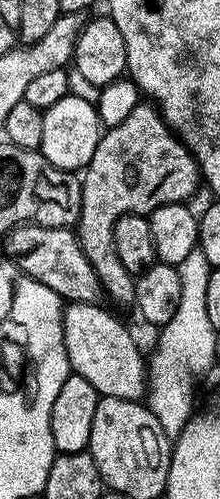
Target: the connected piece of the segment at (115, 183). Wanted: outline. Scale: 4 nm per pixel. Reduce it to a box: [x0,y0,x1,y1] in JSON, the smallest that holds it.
[76,101,200,308]

